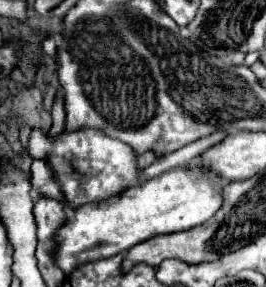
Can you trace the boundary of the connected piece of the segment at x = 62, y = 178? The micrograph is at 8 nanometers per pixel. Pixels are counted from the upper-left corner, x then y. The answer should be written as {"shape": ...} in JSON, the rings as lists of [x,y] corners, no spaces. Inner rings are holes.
{"shape":[[[33,130],[29,138],[29,152],[35,160],[43,158],[57,172],[57,180],[61,182],[67,208],[77,208],[85,202],[99,202],[103,198],[111,198],[123,192],[127,186],[135,184],[139,174],[137,156],[127,148],[127,144],[119,140],[111,140],[99,130],[77,130],[63,132],[57,138],[49,138],[41,130]]]}

